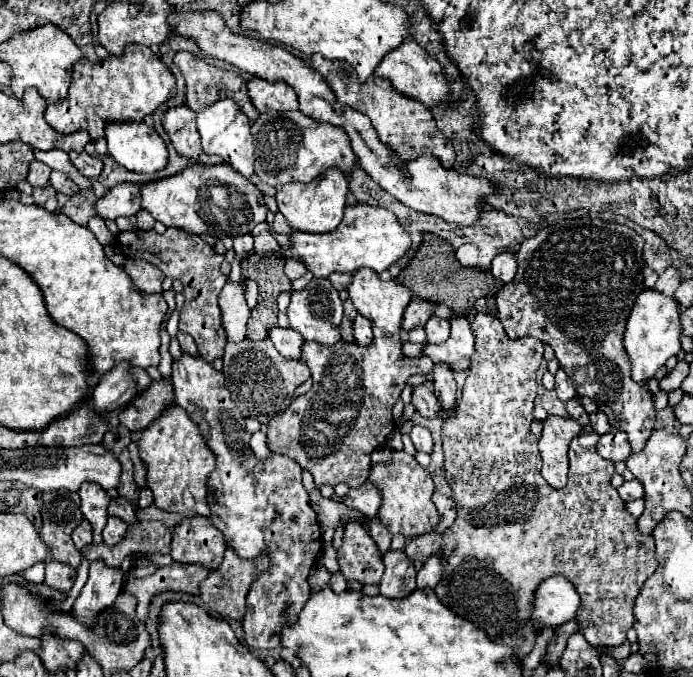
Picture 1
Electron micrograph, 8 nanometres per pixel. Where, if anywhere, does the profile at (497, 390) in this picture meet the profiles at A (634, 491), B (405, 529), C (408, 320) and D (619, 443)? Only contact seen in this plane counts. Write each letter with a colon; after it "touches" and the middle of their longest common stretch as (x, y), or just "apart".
A: touches (619, 495)
B: touches (421, 535)
C: apart
D: touches (600, 454)

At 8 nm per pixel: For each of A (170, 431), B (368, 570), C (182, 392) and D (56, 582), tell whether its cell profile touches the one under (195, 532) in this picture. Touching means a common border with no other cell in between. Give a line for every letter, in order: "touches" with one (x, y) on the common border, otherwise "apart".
A: touches (197, 516)
B: apart
C: touches (219, 530)
D: apart

